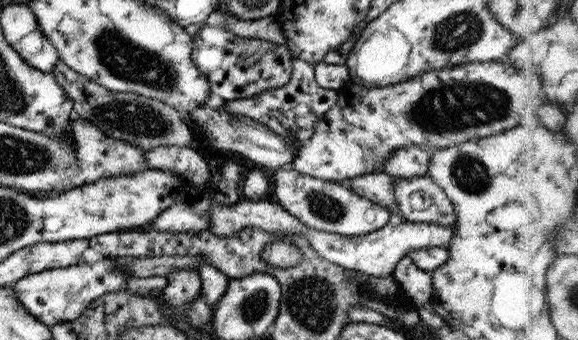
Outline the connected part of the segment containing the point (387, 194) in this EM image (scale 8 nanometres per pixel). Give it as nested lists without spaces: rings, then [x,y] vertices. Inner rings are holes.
[[[379,171],[361,174],[340,180],[340,184],[352,189],[358,196],[363,196],[366,200],[384,207],[389,212],[390,222],[404,221],[393,201],[395,200],[393,180],[386,173]]]

